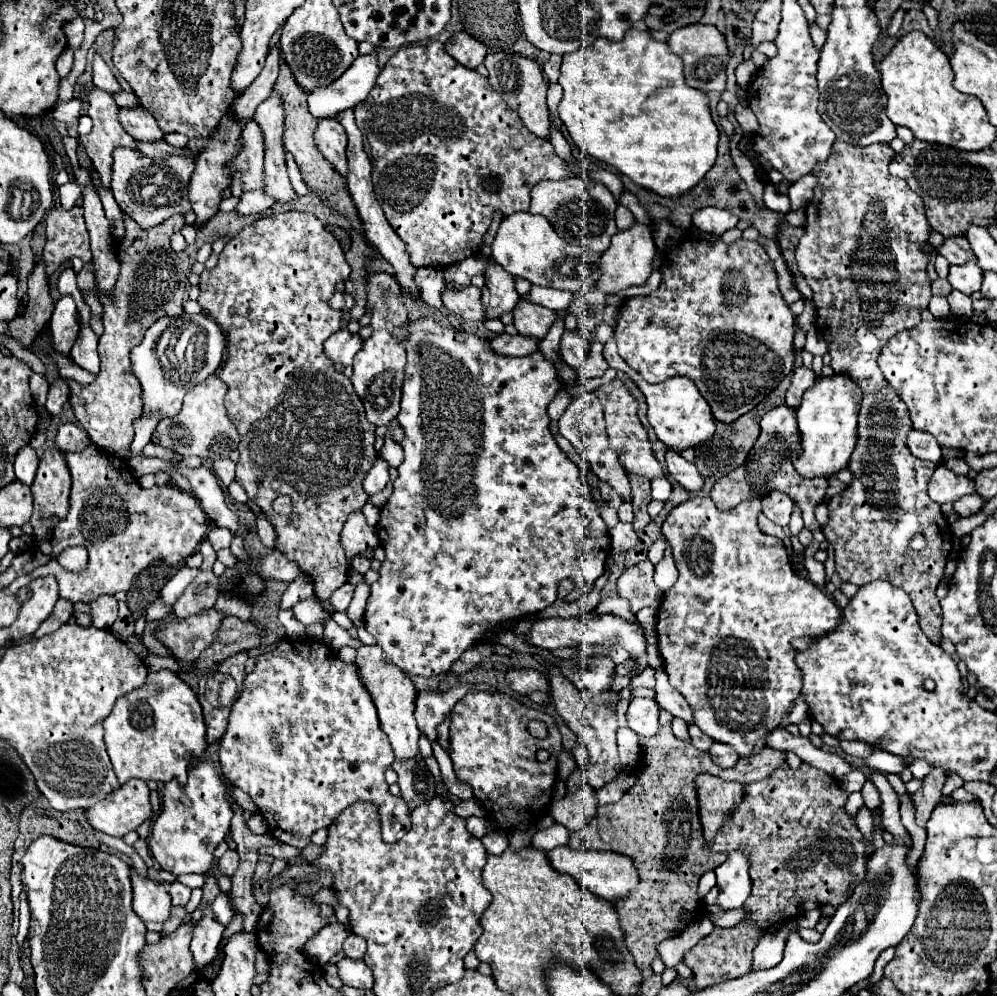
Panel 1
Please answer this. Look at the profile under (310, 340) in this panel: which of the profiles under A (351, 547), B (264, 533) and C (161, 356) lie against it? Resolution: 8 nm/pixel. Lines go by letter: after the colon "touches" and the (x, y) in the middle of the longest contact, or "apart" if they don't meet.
A: touches (341, 533)
B: touches (272, 527)
C: touches (224, 337)

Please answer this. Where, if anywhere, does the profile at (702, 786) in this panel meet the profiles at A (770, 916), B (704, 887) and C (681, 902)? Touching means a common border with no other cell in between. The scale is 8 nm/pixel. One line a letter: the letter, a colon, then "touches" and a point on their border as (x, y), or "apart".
A: touches (728, 818)
B: apart
C: touches (697, 799)

